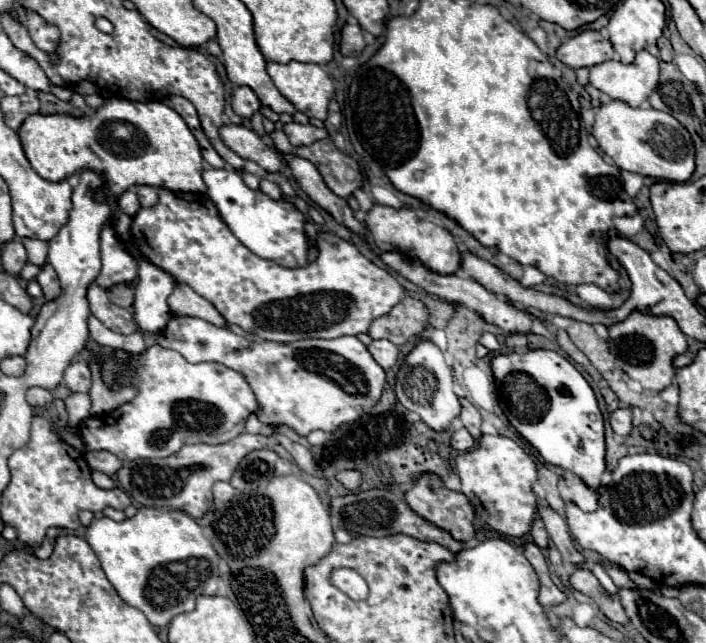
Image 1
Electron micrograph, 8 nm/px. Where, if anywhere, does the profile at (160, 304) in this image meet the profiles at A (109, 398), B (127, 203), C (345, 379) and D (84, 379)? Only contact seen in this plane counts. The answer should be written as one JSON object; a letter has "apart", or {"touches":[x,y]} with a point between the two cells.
{"A":"apart","B":"apart","C":{"touches":[165,327]},"D":"apart"}

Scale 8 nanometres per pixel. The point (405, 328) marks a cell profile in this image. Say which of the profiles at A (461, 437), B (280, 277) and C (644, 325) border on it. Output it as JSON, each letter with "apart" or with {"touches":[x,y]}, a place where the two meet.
{"A":"apart","B":{"touches":[385,313]},"C":"apart"}

